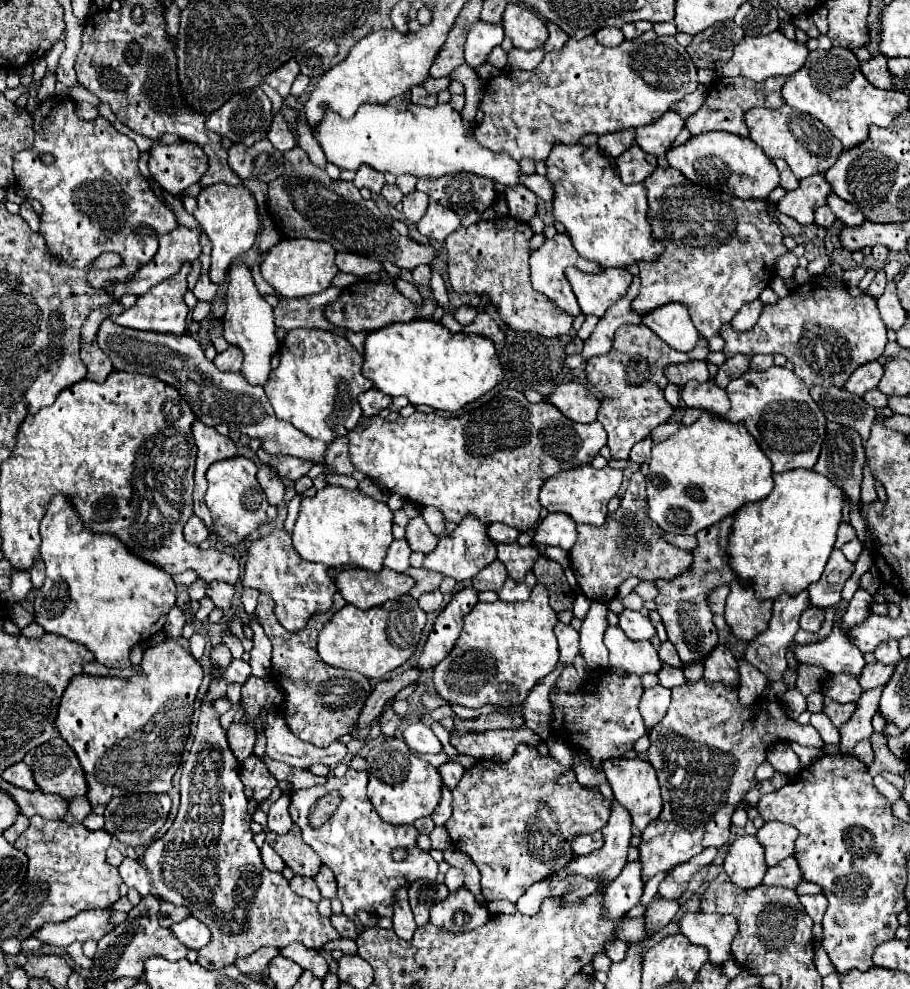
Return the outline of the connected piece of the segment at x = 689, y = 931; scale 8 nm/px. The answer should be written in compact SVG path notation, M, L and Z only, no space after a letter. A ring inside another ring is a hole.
M685 913L679 919L679 933L683 933L693 945L707 947L711 965L721 965L731 957L735 929L735 917L727 915Z

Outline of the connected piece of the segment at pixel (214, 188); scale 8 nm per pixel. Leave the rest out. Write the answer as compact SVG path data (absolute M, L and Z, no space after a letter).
M215 183L209 187L203 187L197 195L197 209L193 211L193 217L199 221L201 229L207 233L207 237L213 243L211 253L211 269L209 277L213 283L221 285L227 277L227 269L233 259L243 257L255 243L259 233L259 215L257 215L257 201L251 195L251 191L243 185L227 185L227 183Z

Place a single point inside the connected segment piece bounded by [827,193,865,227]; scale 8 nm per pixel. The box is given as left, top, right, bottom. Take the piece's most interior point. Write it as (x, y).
(845, 211)

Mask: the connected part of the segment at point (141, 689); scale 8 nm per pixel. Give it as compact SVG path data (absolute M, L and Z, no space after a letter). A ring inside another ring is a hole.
M163 641L155 647L147 647L143 653L143 669L129 679L119 677L95 677L75 675L67 685L55 719L55 729L75 751L85 779L87 799L95 805L107 805L111 797L125 797L131 793L169 793L173 787L173 775L179 767L179 755L183 753L189 737L189 725L193 715L193 701L203 679L199 661L173 641Z

